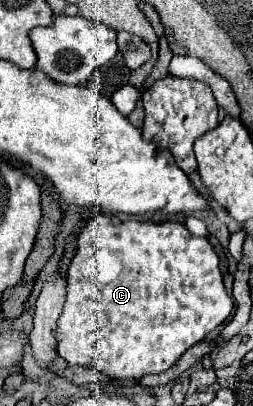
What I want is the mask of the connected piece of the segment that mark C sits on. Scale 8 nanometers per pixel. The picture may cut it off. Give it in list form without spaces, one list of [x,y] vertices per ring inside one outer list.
[[[98,214],[88,220],[88,224],[82,228],[82,232],[76,238],[76,254],[68,266],[68,286],[66,286],[66,304],[62,308],[62,314],[58,318],[58,330],[56,330],[56,340],[58,340],[58,354],[70,364],[78,366],[92,366],[96,370],[106,372],[114,380],[138,380],[144,374],[154,374],[154,372],[164,372],[170,366],[176,364],[176,360],[194,344],[198,344],[208,332],[212,332],[216,326],[220,326],[230,314],[232,314],[234,302],[226,294],[226,288],[222,284],[222,274],[218,268],[218,256],[210,242],[206,238],[198,238],[190,234],[184,224],[180,222],[138,222],[138,220],[124,220],[118,226],[112,224],[110,216]]]

